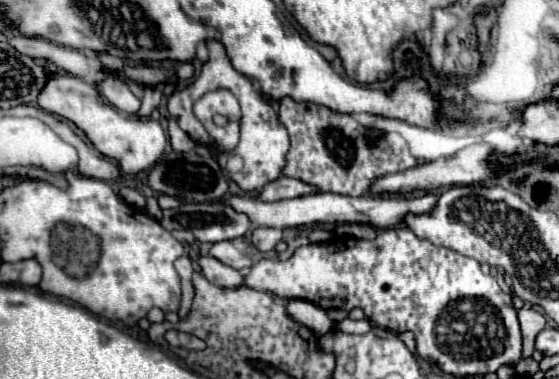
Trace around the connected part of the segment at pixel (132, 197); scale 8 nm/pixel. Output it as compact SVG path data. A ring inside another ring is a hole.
M120 188L120 198L124 198L130 206L136 206L136 208L146 206L146 198L142 194L138 194L136 190L132 190L132 188Z

